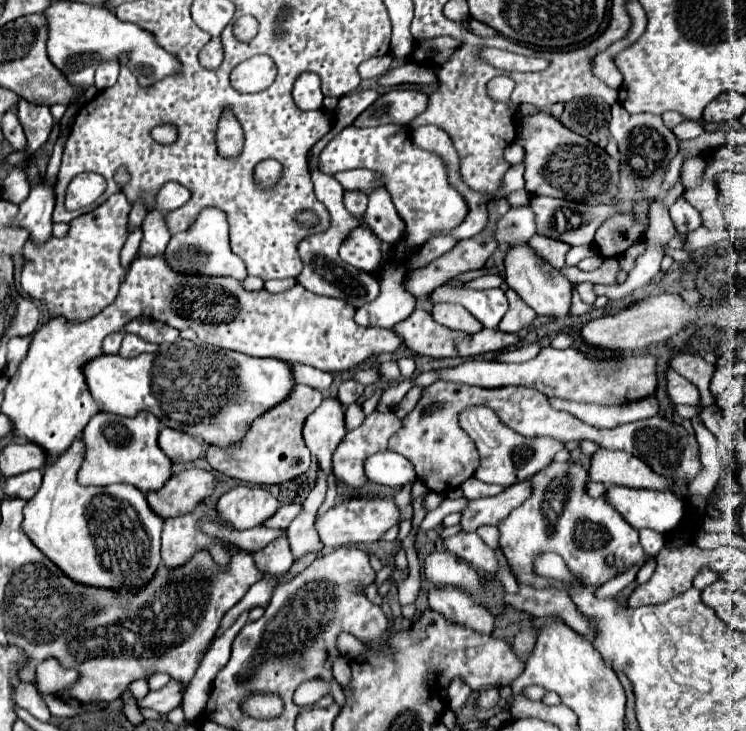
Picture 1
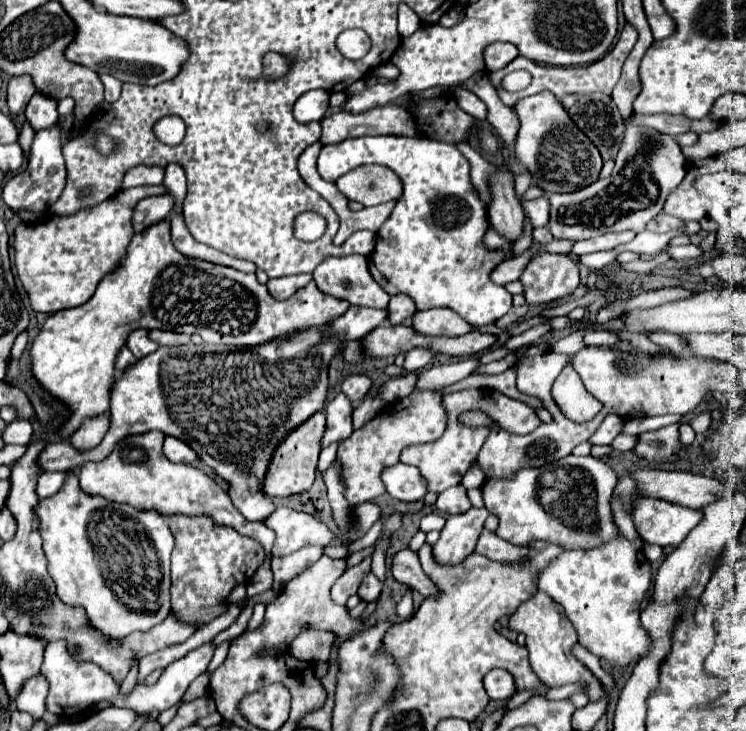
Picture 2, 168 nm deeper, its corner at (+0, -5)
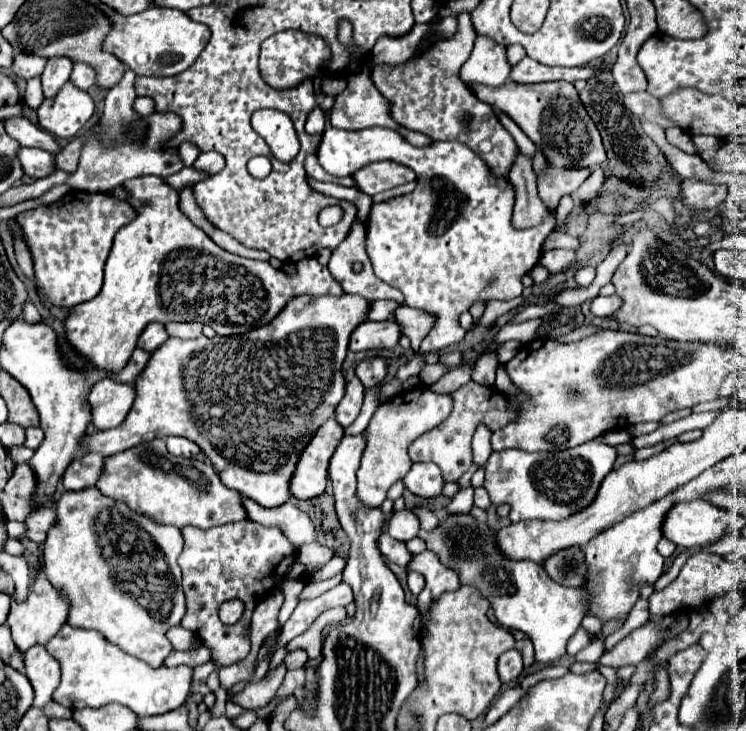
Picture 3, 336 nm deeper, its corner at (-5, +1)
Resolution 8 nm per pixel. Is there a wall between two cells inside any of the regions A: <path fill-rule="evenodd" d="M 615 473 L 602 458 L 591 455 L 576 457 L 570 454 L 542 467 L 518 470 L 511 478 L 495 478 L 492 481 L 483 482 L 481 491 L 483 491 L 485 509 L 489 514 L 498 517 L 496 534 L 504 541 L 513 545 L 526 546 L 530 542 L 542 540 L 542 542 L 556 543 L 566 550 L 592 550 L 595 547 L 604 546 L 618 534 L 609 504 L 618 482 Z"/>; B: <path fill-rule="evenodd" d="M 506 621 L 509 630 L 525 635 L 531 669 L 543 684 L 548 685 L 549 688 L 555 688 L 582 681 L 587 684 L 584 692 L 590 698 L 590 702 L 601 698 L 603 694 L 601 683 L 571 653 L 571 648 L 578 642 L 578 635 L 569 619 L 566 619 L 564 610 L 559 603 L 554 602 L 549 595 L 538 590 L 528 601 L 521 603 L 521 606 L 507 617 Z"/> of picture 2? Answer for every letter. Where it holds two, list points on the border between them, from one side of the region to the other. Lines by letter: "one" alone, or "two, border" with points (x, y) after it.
A: one
B: one

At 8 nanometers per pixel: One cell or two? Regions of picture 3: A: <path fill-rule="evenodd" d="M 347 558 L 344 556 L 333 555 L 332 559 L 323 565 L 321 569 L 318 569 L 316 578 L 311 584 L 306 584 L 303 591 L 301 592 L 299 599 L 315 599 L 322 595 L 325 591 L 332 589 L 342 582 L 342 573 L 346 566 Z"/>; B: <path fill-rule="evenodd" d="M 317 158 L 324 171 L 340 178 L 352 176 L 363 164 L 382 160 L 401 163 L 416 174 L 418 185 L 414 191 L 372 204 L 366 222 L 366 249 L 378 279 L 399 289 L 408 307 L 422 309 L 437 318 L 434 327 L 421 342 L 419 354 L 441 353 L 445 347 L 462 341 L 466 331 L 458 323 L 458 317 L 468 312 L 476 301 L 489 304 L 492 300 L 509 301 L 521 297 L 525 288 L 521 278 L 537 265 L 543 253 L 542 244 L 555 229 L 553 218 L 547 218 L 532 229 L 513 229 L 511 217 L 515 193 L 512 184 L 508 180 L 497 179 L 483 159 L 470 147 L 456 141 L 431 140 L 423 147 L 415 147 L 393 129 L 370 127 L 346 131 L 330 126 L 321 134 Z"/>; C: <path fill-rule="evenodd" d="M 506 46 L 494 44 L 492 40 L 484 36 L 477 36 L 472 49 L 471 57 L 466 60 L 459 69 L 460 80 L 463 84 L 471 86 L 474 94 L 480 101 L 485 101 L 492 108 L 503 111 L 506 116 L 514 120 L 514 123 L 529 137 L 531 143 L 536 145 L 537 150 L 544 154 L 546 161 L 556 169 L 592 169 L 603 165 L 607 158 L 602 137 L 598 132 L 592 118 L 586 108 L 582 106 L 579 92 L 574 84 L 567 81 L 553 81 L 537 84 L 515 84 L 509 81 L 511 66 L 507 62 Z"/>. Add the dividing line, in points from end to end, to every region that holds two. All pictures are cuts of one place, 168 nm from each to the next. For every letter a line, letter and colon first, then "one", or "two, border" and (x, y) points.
A: two, border (341, 574), (338, 572), (329, 577), (314, 581)
B: one
C: two, border (508, 80), (497, 87), (488, 87), (480, 83), (474, 83), (471, 86)

